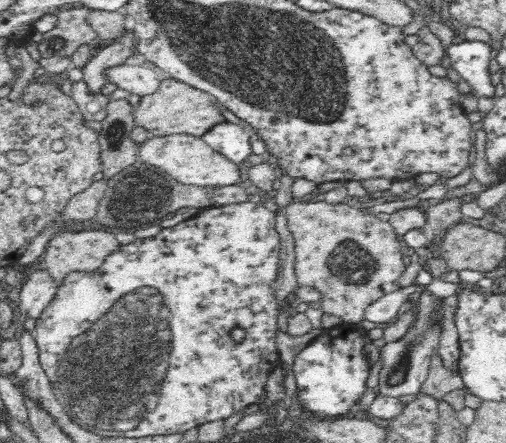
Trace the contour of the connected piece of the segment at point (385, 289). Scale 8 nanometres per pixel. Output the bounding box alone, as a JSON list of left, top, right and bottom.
[282,202,404,323]

